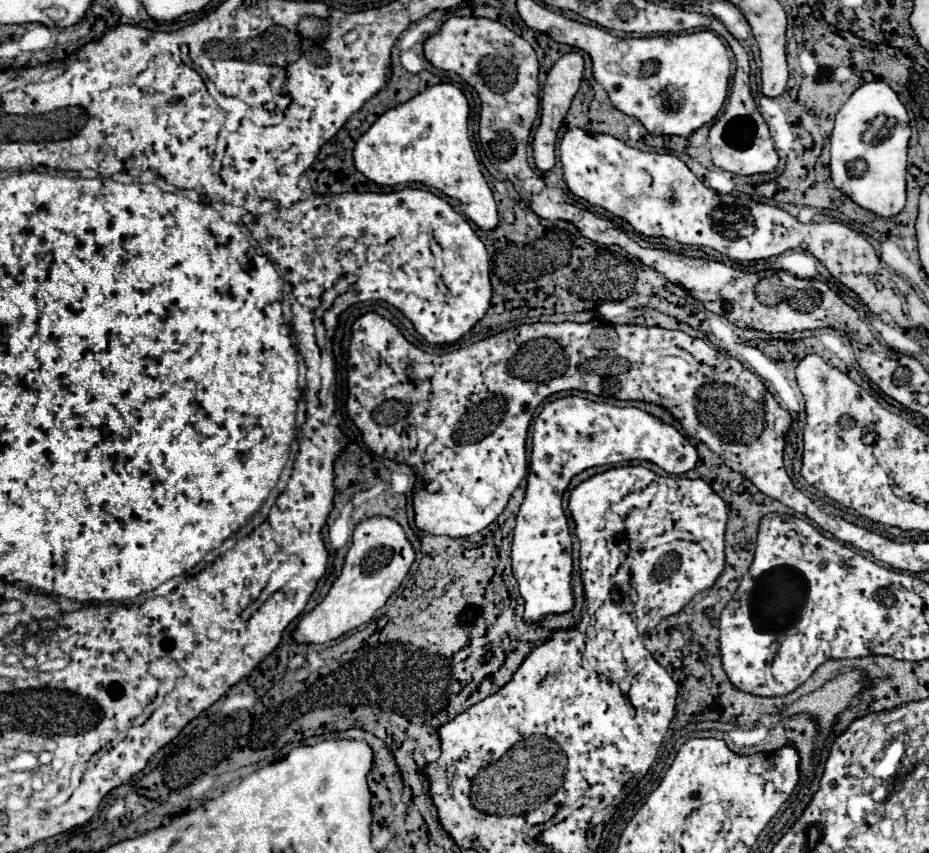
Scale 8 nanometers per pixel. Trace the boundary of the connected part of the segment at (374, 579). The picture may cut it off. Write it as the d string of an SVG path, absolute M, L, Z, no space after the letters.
M373 516L359 522L355 526L353 542L347 552L341 576L335 580L323 602L299 620L297 630L293 632L295 640L305 644L325 644L365 624L401 586L413 562L413 546L403 528L393 518Z

